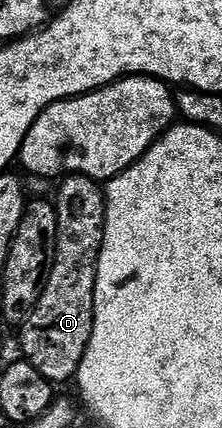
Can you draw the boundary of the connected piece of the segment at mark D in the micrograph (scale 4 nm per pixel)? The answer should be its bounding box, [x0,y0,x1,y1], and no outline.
[19,174,105,384]

